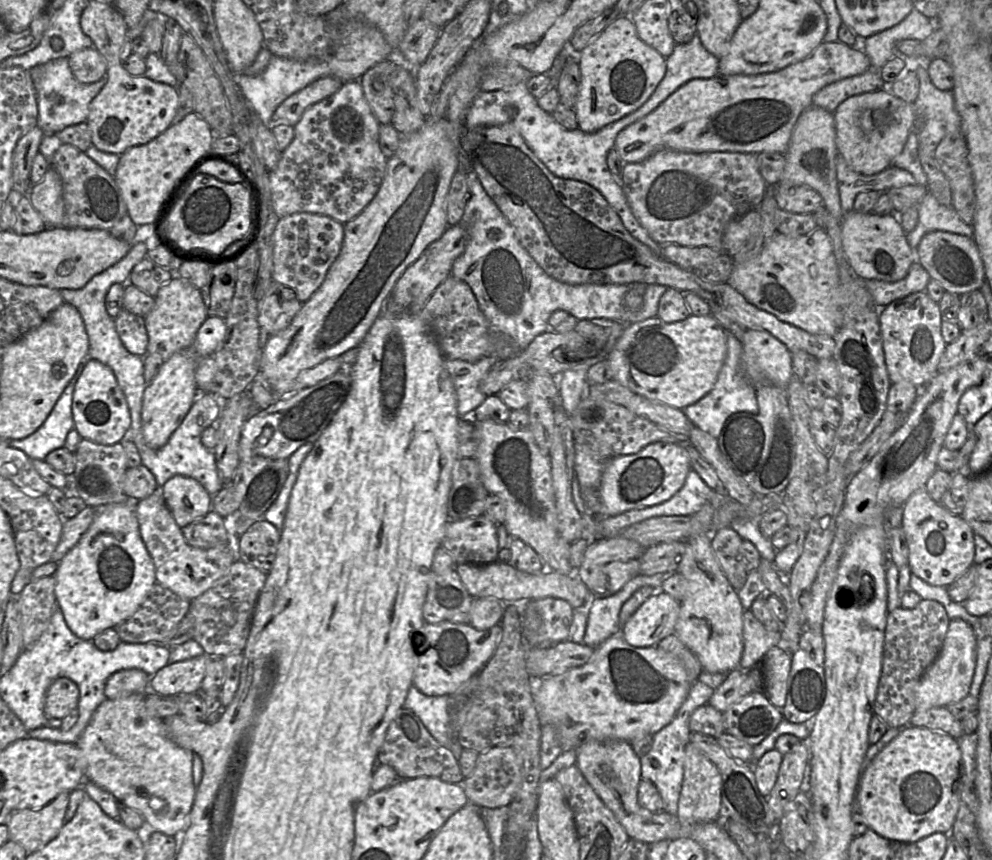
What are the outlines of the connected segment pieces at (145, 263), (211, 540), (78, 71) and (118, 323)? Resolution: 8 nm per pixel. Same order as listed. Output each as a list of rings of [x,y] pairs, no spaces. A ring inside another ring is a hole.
[[[145,257],[133,267],[128,281],[150,296],[155,297],[159,289],[172,278],[171,271]]]
[[[213,510],[182,527],[181,531],[189,545],[200,549],[213,548],[229,539],[224,518]]]
[[[95,46],[73,52],[68,62],[74,77],[83,84],[97,82],[107,72],[106,59]]]
[[[122,309],[114,321],[117,334],[130,353],[141,357],[148,354],[148,334],[144,317]]]

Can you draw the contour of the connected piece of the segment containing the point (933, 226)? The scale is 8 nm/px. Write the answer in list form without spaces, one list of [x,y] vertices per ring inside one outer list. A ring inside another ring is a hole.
[[[928,192],[918,206],[916,227],[907,234],[907,240],[911,248],[916,249],[924,235],[932,231],[950,232],[974,239],[972,225],[965,223],[952,206],[940,204]]]

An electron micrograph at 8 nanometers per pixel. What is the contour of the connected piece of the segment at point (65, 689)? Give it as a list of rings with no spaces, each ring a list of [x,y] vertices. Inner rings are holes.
[[[60,677],[49,686],[44,704],[48,718],[63,719],[76,709],[79,700],[79,688],[69,678]]]

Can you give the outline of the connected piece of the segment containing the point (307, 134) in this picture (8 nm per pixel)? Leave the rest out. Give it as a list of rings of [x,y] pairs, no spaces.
[[[359,80],[343,83],[341,88],[332,96],[308,107],[304,111],[299,122],[294,126],[294,138],[288,147],[282,152],[277,167],[274,170],[269,170],[270,191],[276,214],[280,218],[297,212],[321,214],[332,217],[343,224],[360,214],[375,197],[386,172],[388,158],[380,149],[379,125],[379,122],[372,114],[372,111],[364,97],[363,89]]]

